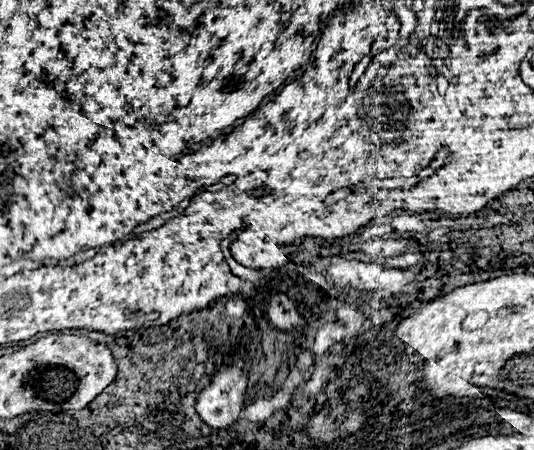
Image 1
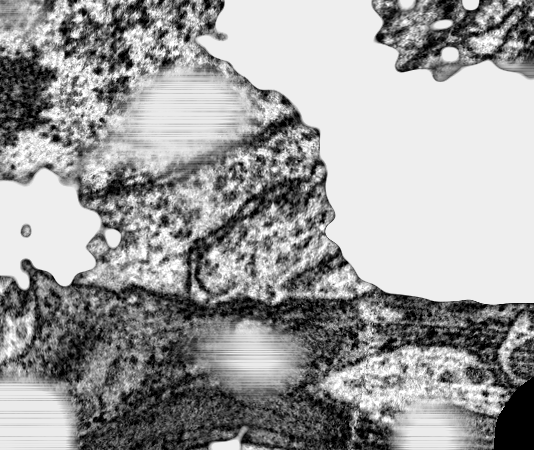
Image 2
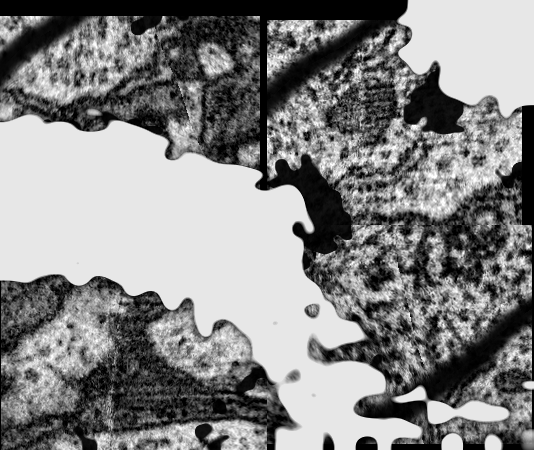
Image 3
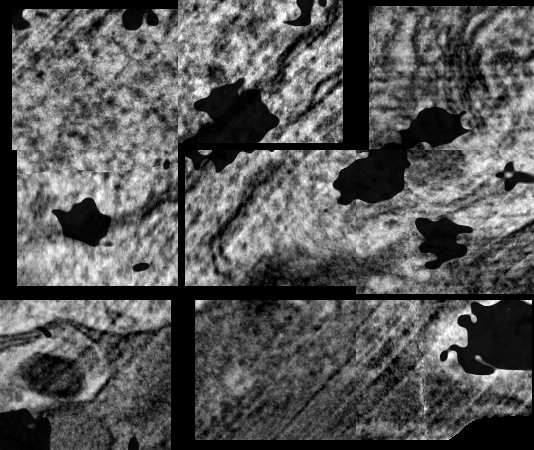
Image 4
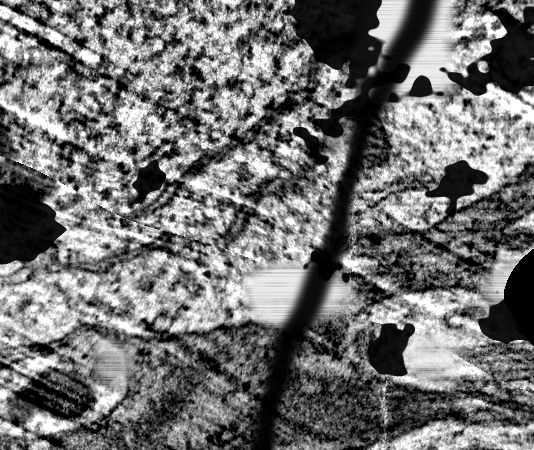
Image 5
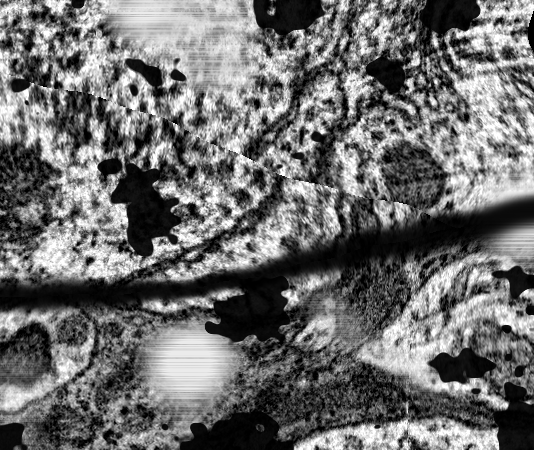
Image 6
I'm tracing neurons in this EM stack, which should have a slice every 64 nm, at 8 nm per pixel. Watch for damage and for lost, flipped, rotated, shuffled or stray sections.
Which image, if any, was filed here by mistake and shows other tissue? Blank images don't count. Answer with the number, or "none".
none

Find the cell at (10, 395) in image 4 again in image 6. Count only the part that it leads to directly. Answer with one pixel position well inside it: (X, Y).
(3, 364)

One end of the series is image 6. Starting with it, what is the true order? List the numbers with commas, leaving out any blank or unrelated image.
6, 2, 5, 4, 1, 3

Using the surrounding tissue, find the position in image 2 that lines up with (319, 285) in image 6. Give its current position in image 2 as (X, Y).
(254, 302)

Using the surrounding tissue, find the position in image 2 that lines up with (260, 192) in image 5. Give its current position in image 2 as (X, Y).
(266, 188)

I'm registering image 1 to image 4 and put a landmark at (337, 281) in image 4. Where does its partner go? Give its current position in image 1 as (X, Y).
(329, 311)

